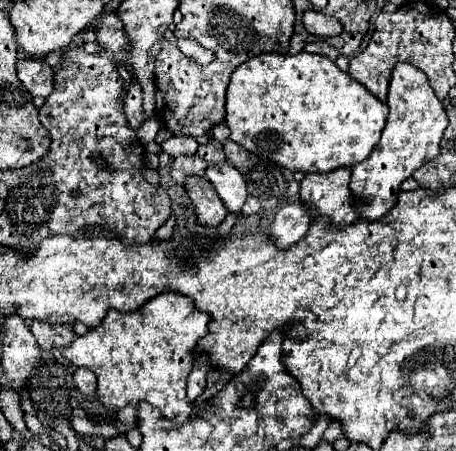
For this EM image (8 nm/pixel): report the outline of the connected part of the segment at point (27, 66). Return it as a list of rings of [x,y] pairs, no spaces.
[[[19,59],[17,77],[33,97],[47,97],[53,91],[53,69],[41,59]]]

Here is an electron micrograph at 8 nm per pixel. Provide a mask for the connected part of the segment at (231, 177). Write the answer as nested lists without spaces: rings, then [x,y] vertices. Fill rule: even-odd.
[[[211,163],[205,169],[205,177],[213,183],[215,191],[223,199],[229,211],[241,211],[241,205],[247,199],[247,185],[241,173],[229,163]]]

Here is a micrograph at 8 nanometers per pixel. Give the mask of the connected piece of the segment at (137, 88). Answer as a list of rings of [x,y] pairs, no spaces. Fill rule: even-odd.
[[[133,77],[129,91],[127,91],[127,97],[125,97],[125,115],[127,115],[127,121],[133,129],[139,129],[141,123],[145,121],[141,105],[143,105],[143,91],[141,91],[141,85]]]

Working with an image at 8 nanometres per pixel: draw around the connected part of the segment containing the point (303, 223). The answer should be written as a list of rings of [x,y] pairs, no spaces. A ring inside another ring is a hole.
[[[289,203],[279,209],[275,215],[275,221],[269,227],[269,235],[275,237],[277,247],[289,247],[297,243],[307,231],[311,221],[315,219],[315,213],[305,207],[305,203]]]

